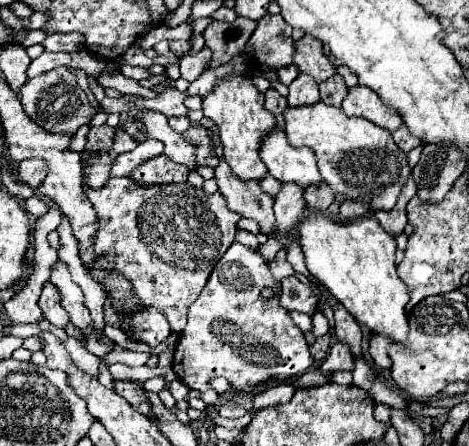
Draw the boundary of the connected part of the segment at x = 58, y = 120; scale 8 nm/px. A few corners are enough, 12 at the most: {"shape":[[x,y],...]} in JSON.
{"shape":[[60,66],[22,86],[38,126],[76,132],[94,116],[74,70]]}

